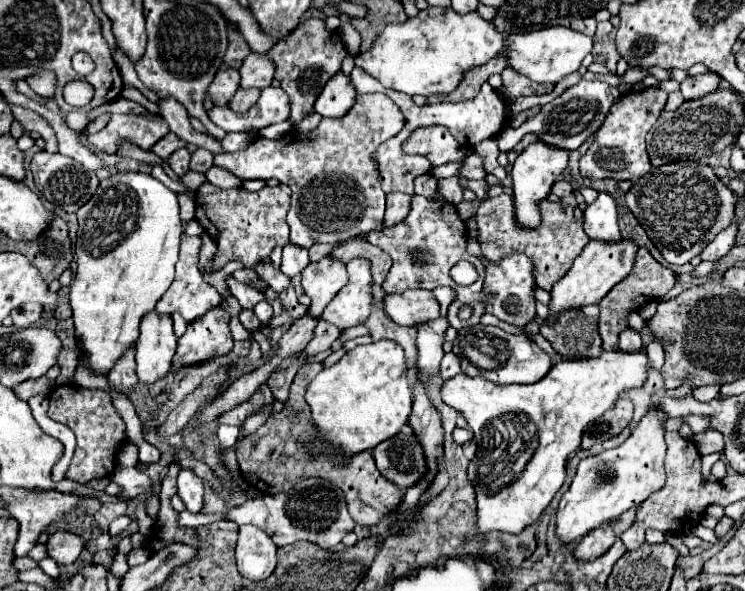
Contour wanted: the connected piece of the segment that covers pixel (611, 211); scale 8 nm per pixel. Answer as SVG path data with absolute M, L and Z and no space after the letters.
M600 192L598 200L584 210L584 232L590 240L620 242L622 234L616 218L616 202L606 192Z

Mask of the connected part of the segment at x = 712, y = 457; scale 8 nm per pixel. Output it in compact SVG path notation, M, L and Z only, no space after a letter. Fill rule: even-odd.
M719 452L702 456L702 482L708 482L708 478L710 478L710 468L714 466L714 462L720 459L720 456L721 454Z

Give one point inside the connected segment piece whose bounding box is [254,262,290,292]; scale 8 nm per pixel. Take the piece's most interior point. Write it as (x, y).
(272, 277)

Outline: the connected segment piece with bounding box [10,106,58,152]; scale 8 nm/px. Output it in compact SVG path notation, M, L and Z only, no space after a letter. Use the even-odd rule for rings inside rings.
M10 106L12 112L14 112L14 118L24 126L26 132L34 132L38 136L42 136L42 140L46 142L46 150L48 152L58 152L58 144L56 144L56 134L52 132L50 124L40 118L36 112L32 110L26 110L26 108L20 108L20 106Z

